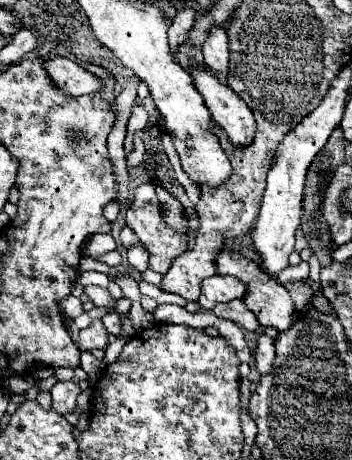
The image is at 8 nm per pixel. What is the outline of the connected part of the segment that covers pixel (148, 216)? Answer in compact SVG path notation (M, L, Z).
M150 182L140 184L136 188L136 194L132 198L132 204L126 210L126 226L138 234L140 242L150 252L150 270L154 270L154 272L166 274L168 268L170 268L170 264L172 264L172 260L188 250L188 236L186 234L172 232L172 228L166 228L166 222L160 216L160 200L156 196L154 184L150 184Z

